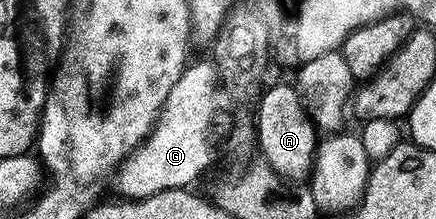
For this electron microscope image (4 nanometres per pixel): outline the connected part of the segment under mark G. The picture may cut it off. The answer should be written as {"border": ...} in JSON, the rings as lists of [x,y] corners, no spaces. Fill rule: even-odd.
{"border":[[[192,62],[185,67],[183,74],[178,78],[178,82],[174,82],[174,90],[170,90],[151,134],[120,163],[120,167],[114,173],[116,188],[124,195],[121,197],[125,201],[145,200],[148,196],[171,188],[188,188],[211,166],[212,123],[215,122],[216,111],[220,108],[220,92],[222,92],[222,85],[220,80],[217,79],[214,63],[200,62],[195,64],[195,62]]]}

